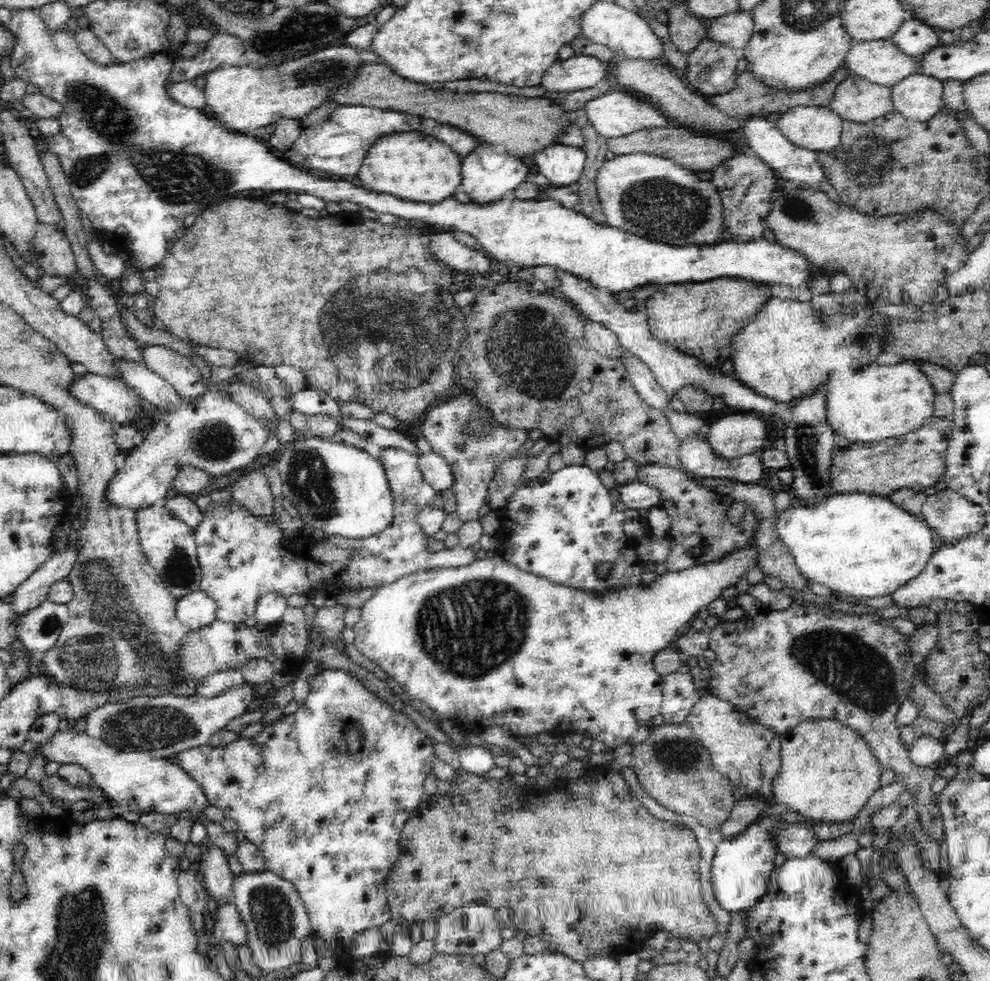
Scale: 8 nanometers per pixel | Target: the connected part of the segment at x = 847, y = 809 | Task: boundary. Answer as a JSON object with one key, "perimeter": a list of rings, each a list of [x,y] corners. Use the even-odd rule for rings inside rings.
{"perimeter":[[[814,719],[781,735],[781,766],[773,781],[774,804],[784,804],[811,821],[853,821],[878,789],[882,765],[866,739],[836,719]]]}

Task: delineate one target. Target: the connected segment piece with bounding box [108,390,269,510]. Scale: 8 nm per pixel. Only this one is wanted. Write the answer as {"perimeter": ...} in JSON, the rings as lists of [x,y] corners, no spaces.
{"perimeter":[[[206,391],[193,399],[183,399],[182,404],[163,413],[160,422],[148,430],[145,440],[137,448],[128,453],[125,465],[118,470],[108,486],[108,499],[114,505],[125,505],[126,508],[138,509],[144,505],[154,504],[159,499],[169,496],[168,488],[172,488],[173,480],[178,476],[180,468],[190,466],[206,472],[210,476],[222,476],[248,466],[263,450],[269,438],[269,428],[260,419],[254,419],[246,409],[228,399],[222,391]]]}

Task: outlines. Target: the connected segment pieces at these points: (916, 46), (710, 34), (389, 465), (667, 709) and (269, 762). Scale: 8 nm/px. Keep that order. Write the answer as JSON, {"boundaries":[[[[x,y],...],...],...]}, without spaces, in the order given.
{"boundaries":[[[[907,18],[888,39],[905,55],[917,57],[941,44],[934,29],[912,18]]],[[[752,12],[744,14],[728,13],[707,20],[706,37],[741,50],[751,36]]],[[[386,448],[386,450],[380,453],[379,459],[385,467],[386,476],[389,480],[393,497],[402,495],[408,499],[412,499],[414,504],[416,504],[416,507],[420,510],[422,510],[428,503],[432,502],[437,492],[432,486],[425,482],[418,464],[418,455],[398,448]]],[[[692,671],[689,673],[673,672],[663,677],[663,700],[659,714],[663,722],[669,725],[686,723],[686,718],[707,690],[698,691]]],[[[346,669],[321,670],[309,685],[310,692],[296,712],[284,714],[277,721],[265,726],[256,736],[239,736],[238,740],[233,740],[223,747],[211,747],[208,744],[191,748],[178,753],[175,759],[185,772],[202,786],[210,806],[217,807],[227,819],[232,819],[237,828],[244,832],[247,841],[258,846],[259,851],[265,856],[265,870],[294,884],[308,910],[313,934],[318,934],[327,944],[329,952],[334,952],[336,948],[340,950],[352,948],[360,932],[367,928],[380,927],[391,920],[383,880],[401,854],[399,829],[422,802],[425,795],[424,783],[437,756],[434,753],[434,742],[426,732],[422,731],[406,713],[392,709],[384,699],[374,695]]]]}

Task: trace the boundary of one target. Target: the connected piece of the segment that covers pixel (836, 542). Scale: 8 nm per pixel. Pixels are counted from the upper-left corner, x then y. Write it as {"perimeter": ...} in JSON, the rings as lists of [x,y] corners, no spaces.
{"perimeter":[[[836,493],[812,506],[792,506],[786,512],[775,514],[773,520],[775,538],[787,548],[791,560],[796,560],[796,570],[812,582],[820,582],[834,593],[854,598],[876,598],[891,595],[906,581],[913,580],[922,573],[927,561],[933,555],[934,536],[922,522],[919,515],[912,515],[894,504],[889,497],[866,495],[862,493]]]}

